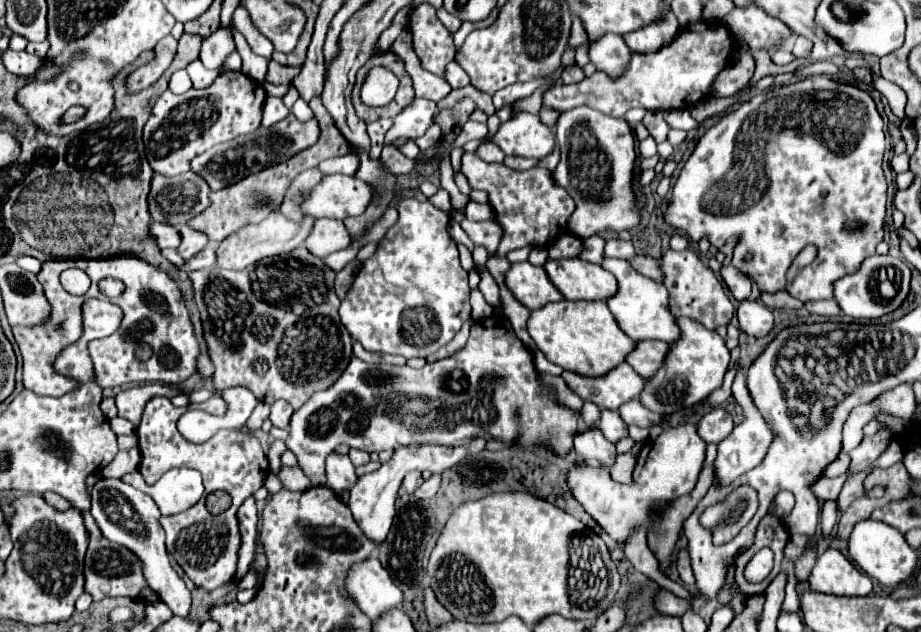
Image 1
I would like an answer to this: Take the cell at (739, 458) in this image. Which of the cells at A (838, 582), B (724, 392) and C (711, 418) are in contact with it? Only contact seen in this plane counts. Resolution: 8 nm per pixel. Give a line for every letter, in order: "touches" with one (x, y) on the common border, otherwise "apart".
A: apart
B: touches (732, 384)
C: touches (728, 435)

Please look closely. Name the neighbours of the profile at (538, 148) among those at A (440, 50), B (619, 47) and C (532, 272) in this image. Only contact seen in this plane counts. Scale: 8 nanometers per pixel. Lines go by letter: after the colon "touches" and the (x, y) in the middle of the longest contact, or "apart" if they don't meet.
A: apart
B: apart
C: apart

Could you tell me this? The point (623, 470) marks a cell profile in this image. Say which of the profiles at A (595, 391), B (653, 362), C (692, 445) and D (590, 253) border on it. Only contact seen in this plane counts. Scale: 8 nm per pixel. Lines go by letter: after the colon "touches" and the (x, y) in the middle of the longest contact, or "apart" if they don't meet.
A: apart
B: apart
C: touches (632, 472)
D: apart

